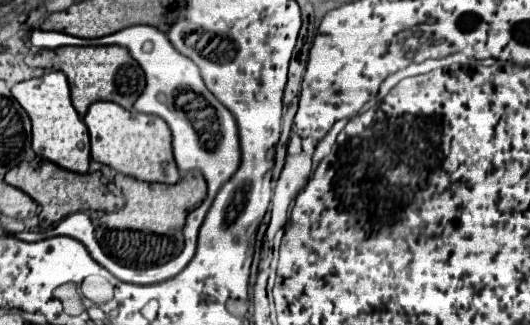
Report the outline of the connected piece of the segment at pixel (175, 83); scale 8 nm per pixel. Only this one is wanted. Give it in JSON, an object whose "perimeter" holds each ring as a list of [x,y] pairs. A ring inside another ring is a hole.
{"perimeter":[[[130,26],[120,32],[96,40],[84,40],[86,46],[116,44],[130,50],[134,60],[146,74],[146,88],[136,100],[134,108],[144,114],[164,118],[174,136],[174,158],[180,170],[200,170],[204,178],[216,178],[216,192],[240,166],[240,138],[234,116],[218,102],[218,98],[204,86],[198,66],[182,56],[168,40],[168,36],[154,26]]]}

